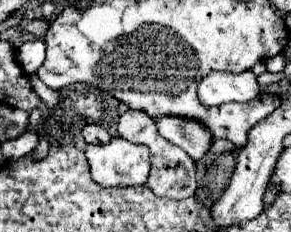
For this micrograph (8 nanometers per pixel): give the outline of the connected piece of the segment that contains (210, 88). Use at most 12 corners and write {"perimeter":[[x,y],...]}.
{"perimeter":[[250,70],[212,72],[198,86],[206,106],[250,102],[260,86]]}

